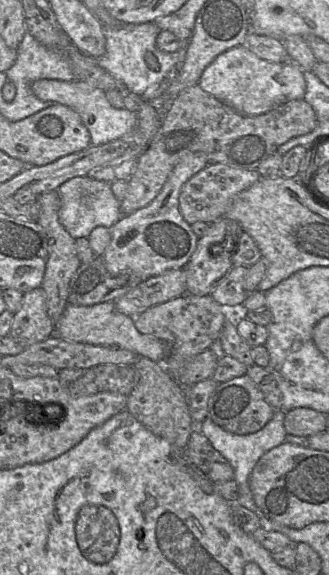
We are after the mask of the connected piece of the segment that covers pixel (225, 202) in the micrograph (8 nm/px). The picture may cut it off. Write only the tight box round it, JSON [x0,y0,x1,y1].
[179,163,260,225]

